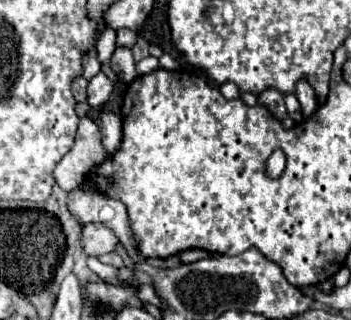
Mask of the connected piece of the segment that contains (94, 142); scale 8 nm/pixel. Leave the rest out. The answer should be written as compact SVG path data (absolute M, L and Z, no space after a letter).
M81 118L75 144L69 150L69 154L61 158L53 176L57 184L69 192L79 188L91 176L91 170L101 162L105 162L107 158L109 154L101 144L99 124L93 122L91 118Z

